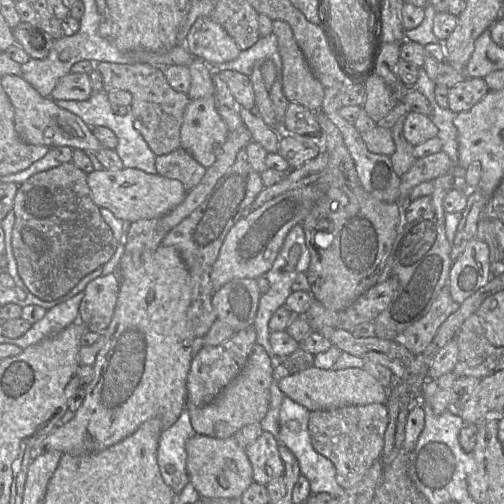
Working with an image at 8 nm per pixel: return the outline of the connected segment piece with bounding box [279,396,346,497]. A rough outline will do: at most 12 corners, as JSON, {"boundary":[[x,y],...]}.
{"boundary":[[287,396],[279,442],[297,458],[312,494],[341,497],[334,464],[312,445],[310,411]]}

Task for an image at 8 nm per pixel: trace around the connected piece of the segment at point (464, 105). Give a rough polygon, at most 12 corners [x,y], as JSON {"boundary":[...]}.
{"boundary":[[484,78],[448,89],[448,109],[469,110],[489,91]]}

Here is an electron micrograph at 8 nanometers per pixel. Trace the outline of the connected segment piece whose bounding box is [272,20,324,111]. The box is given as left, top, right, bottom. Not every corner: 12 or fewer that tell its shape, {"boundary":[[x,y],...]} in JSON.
{"boundary":[[273,20],[284,96],[321,110],[324,89],[288,23]]}

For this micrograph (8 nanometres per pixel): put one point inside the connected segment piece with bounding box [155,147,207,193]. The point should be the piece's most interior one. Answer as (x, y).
(179, 164)

